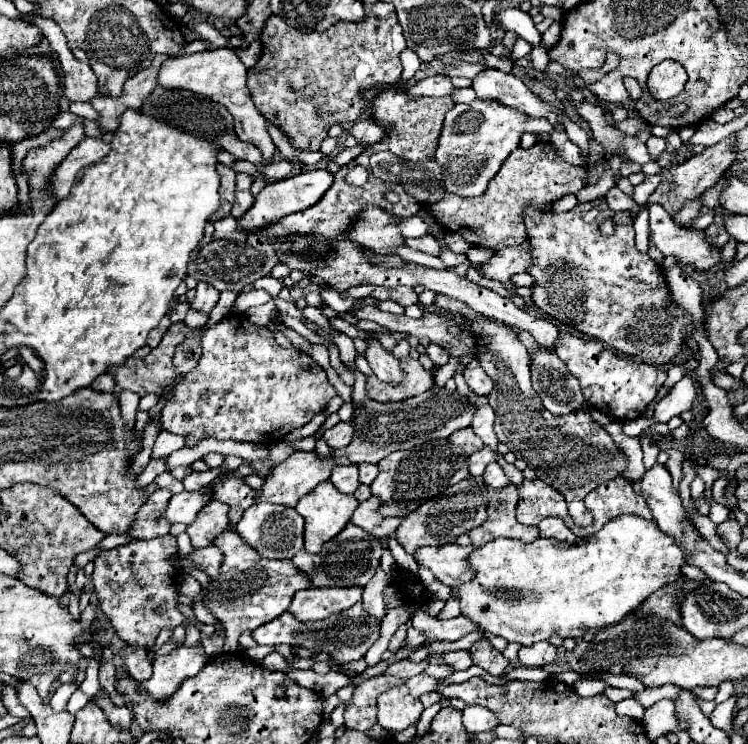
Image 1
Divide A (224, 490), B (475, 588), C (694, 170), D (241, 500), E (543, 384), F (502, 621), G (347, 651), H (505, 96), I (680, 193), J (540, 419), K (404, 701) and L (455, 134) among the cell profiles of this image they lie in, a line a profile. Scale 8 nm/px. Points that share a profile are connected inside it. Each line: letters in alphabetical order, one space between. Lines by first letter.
A D
B F
C I
E
G
H
J
K
L

